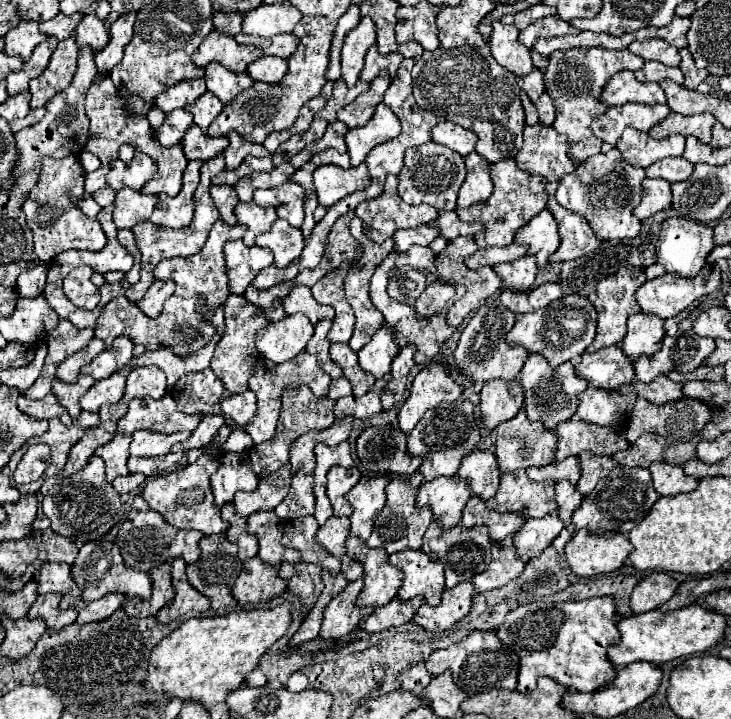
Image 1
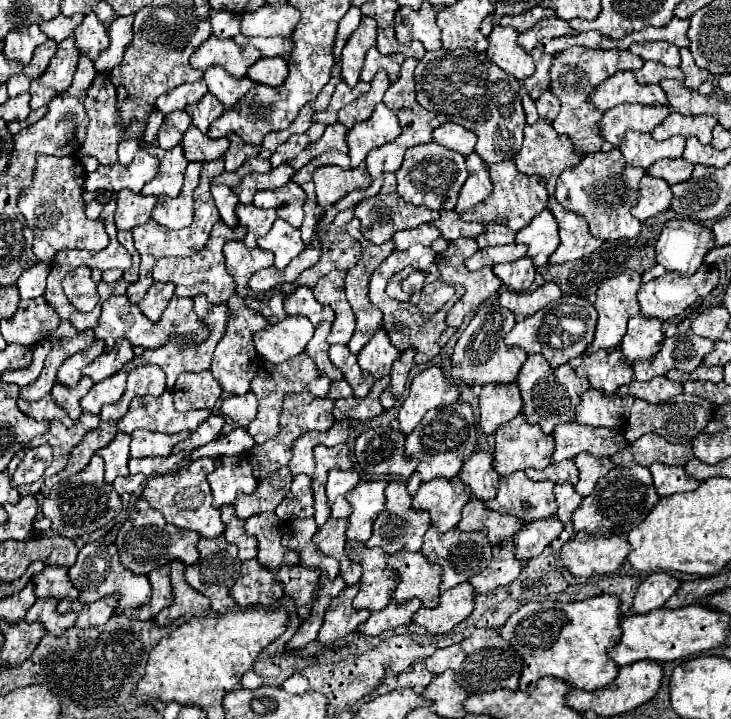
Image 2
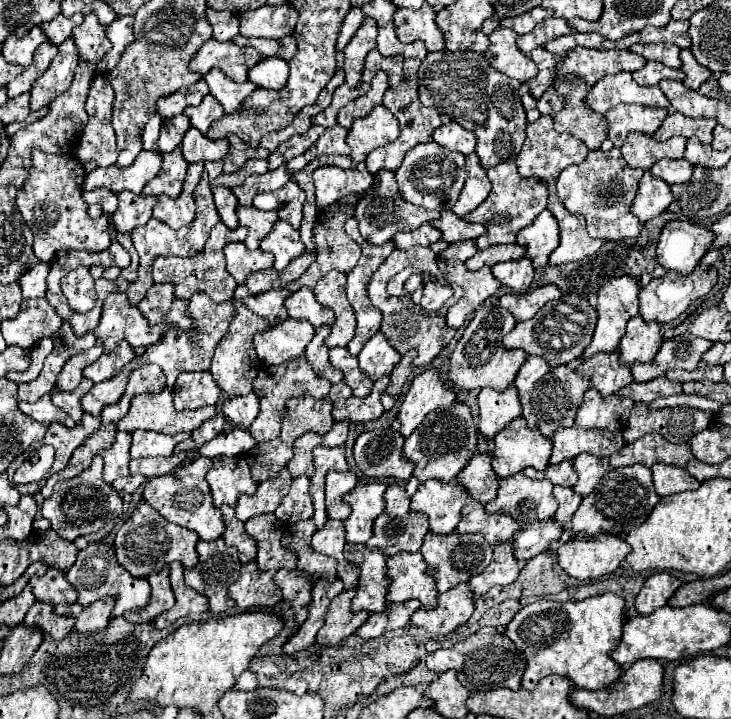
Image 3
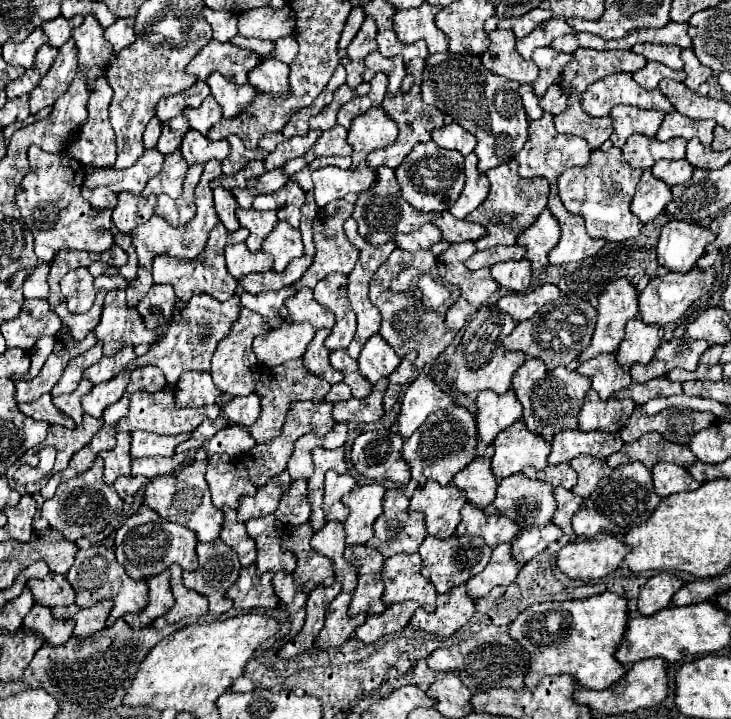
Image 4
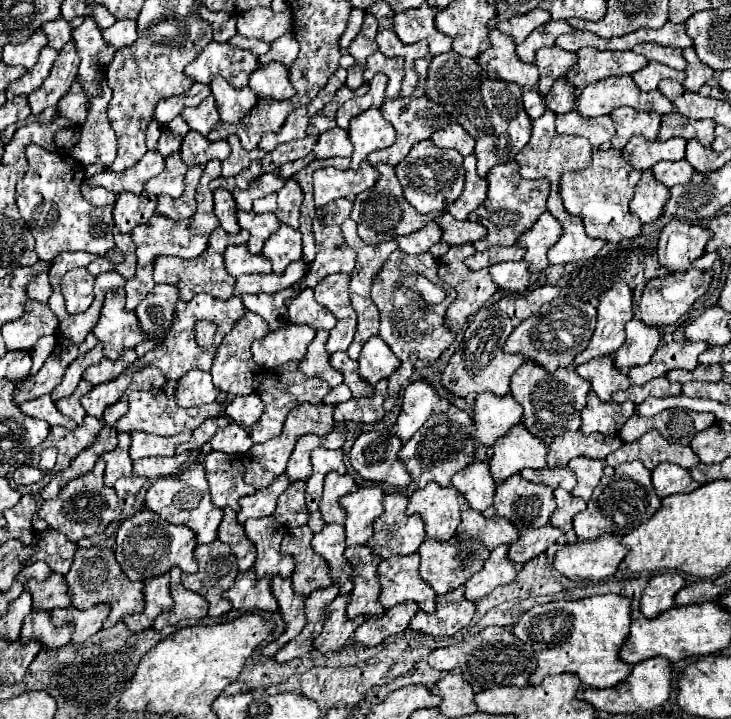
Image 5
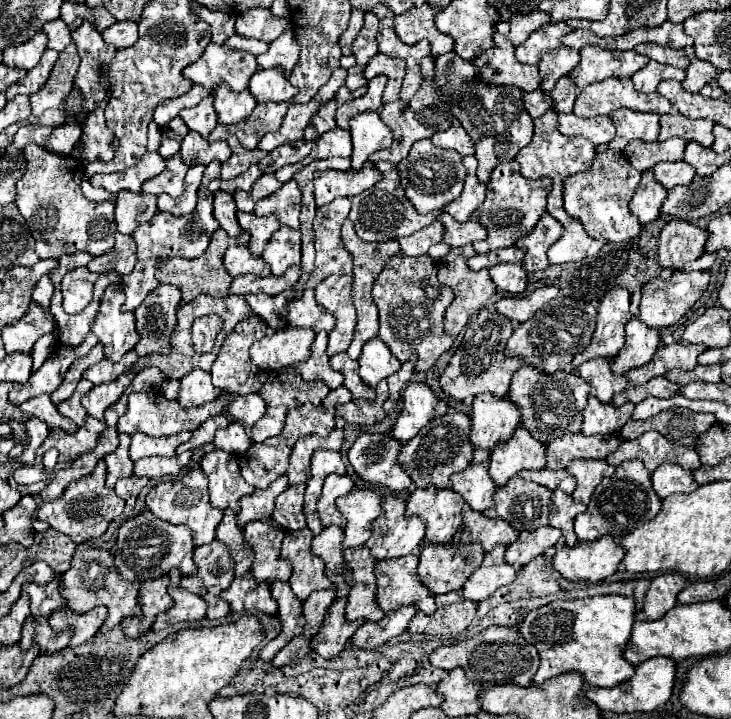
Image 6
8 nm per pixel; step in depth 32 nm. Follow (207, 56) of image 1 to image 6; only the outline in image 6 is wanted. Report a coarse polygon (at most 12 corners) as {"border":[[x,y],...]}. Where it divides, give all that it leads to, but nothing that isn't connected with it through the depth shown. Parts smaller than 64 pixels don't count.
{"border":[[208,44],[182,74],[214,90],[246,90],[260,68],[252,54]]}

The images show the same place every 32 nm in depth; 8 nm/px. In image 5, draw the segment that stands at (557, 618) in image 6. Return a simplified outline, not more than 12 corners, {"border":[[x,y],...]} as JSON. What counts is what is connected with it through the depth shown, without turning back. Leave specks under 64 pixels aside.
{"border":[[618,594],[534,606],[512,626],[532,644],[528,684],[574,672],[612,688],[632,600]]}

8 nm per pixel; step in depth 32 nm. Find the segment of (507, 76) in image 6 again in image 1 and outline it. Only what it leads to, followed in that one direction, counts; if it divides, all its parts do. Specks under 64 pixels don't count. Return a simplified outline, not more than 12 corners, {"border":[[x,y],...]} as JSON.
{"border":[[498,20],[488,46],[494,60],[518,78],[532,72],[518,30]]}

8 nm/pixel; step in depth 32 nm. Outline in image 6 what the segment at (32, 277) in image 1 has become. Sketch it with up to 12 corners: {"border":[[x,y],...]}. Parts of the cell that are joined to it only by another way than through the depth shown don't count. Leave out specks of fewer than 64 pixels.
{"border":[[48,276],[38,280],[32,300],[48,310],[54,284]]}

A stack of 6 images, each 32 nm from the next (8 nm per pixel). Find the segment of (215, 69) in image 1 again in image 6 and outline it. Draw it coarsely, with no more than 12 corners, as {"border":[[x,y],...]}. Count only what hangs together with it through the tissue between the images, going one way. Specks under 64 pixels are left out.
{"border":[[218,84],[214,108],[218,124],[236,124],[252,114],[248,90]]}

